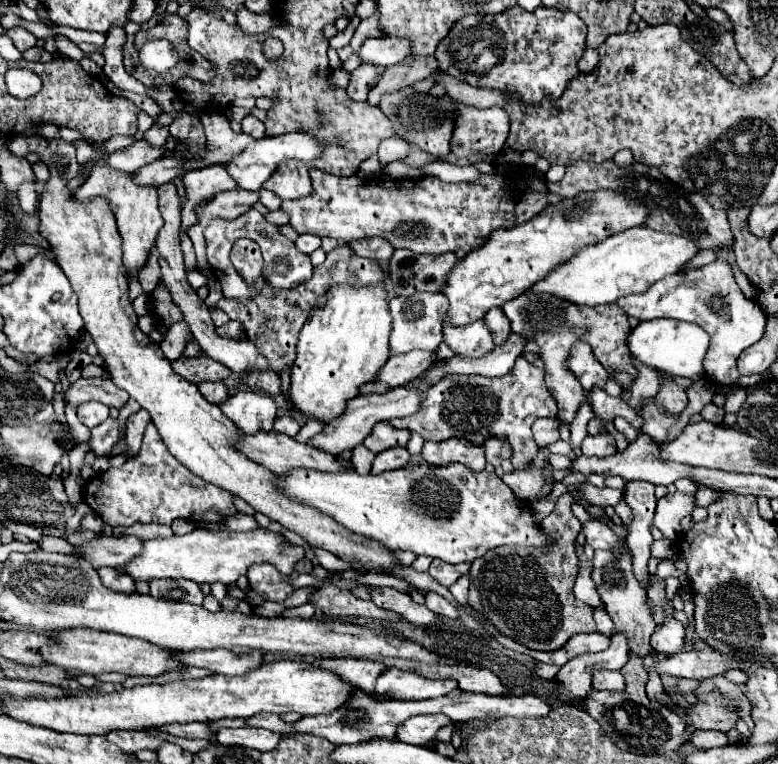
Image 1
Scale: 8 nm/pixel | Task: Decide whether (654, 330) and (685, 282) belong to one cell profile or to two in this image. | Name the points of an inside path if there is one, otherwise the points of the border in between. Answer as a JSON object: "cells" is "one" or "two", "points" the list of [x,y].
{"cells":"two","points":[[641,322],[672,318],[678,321],[687,321],[705,329],[708,335],[710,335],[708,352],[703,362],[705,378]]}

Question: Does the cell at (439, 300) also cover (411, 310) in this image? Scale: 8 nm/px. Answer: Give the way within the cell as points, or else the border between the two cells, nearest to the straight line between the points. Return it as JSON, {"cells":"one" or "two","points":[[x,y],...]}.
{"cells":"one","points":[[417,297]]}

